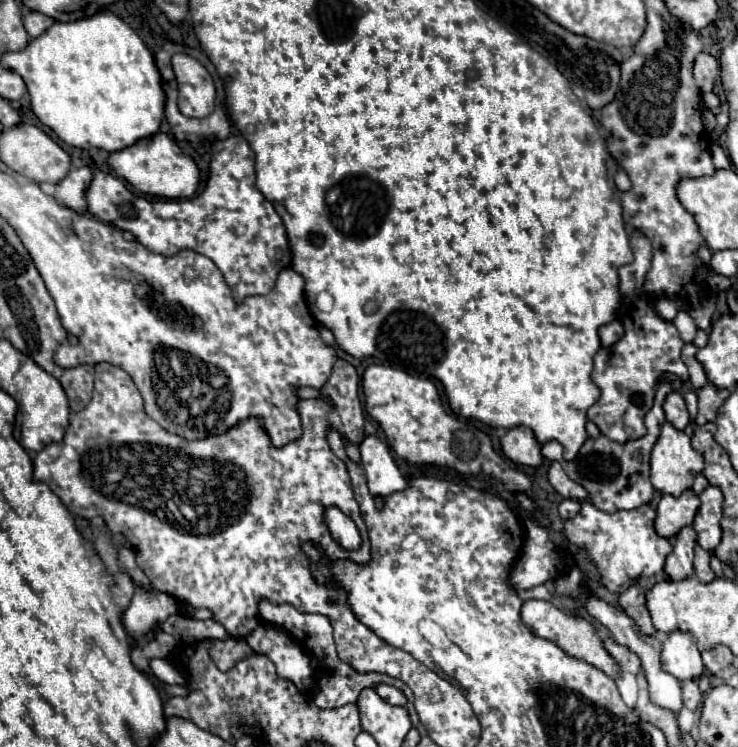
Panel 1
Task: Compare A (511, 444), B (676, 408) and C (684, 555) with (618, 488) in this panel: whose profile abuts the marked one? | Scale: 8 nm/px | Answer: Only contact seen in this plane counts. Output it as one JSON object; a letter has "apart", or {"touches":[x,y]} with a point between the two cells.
{"A":{"touches":[541,451]},"B":{"touches":[664,400]},"C":"apart"}

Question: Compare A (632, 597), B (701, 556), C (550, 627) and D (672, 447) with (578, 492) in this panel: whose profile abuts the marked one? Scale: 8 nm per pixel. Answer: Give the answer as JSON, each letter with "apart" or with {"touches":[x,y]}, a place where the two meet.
{"A":"apart","B":"apart","C":"apart","D":"apart"}

